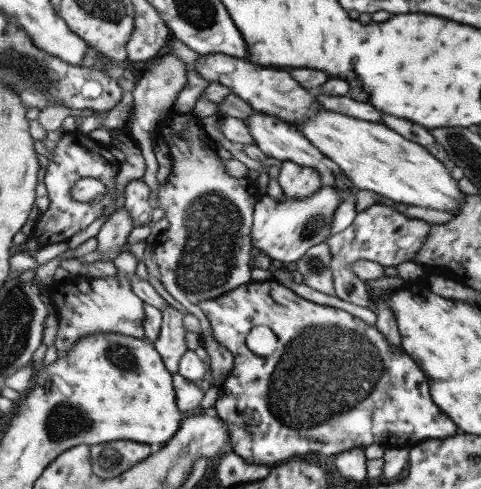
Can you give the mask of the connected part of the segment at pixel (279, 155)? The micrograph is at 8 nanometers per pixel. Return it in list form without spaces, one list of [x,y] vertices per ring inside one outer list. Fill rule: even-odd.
[[[260,111],[252,113],[246,122],[257,145],[259,145],[268,156],[281,161],[294,161],[300,165],[304,165],[304,167],[316,169],[316,171],[320,173],[320,180],[323,181],[323,185],[330,185],[330,187],[338,189],[339,192],[345,195],[355,188],[354,184],[352,184],[352,180],[344,174],[343,169],[341,169],[335,161],[324,156],[324,153],[320,152],[320,150],[316,148],[316,145],[312,144],[310,140],[307,140],[307,138],[304,137],[304,132],[301,132],[297,125],[283,120],[280,117]]]

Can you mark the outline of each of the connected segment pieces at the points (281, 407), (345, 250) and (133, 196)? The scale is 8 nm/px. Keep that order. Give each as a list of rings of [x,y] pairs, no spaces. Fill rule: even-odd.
[[[273,279],[235,288],[216,300],[206,300],[202,305],[212,321],[216,337],[235,352],[235,370],[224,381],[215,412],[230,427],[232,450],[247,463],[284,462],[306,452],[328,456],[354,447],[366,448],[374,442],[382,444],[385,449],[411,448],[422,441],[445,439],[460,431],[432,400],[429,380],[420,365],[403,348],[390,345],[376,325],[368,325],[340,308],[304,300],[300,293]],[[262,325],[272,328],[280,338],[278,350],[272,356],[258,356],[247,344],[250,331]],[[258,414],[258,424],[252,424],[248,416],[258,418]]]
[[[375,204],[358,211],[350,226],[326,240],[332,254],[331,269],[335,294],[344,301],[371,308],[373,305],[366,289],[367,281],[352,271],[352,264],[358,260],[368,260],[383,266],[396,267],[402,262],[412,261],[412,258],[424,246],[424,240],[428,238],[430,228],[432,225],[428,221],[408,216],[406,213],[400,213],[382,204]]]
[[[144,179],[135,180],[126,188],[126,208],[134,220],[134,226],[146,226],[154,221],[156,208],[152,204],[152,190]]]

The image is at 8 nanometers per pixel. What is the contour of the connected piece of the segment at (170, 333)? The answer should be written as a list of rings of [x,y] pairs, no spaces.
[[[168,305],[163,310],[165,314],[163,334],[155,343],[167,363],[167,367],[175,374],[180,373],[181,362],[184,355],[191,349],[186,331],[186,313],[178,310],[176,306]]]

